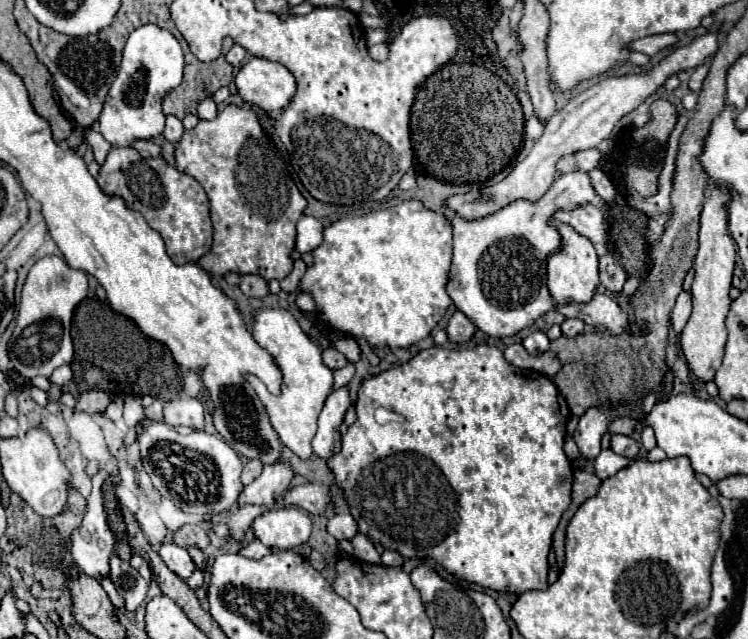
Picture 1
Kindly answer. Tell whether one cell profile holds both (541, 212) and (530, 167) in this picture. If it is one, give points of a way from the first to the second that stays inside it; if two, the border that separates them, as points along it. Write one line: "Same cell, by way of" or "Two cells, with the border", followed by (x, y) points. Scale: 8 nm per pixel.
Two cells, with the border (526, 204), (536, 203), (538, 199), (542, 199), (544, 195), (549, 194), (551, 184), (556, 180), (556, 177), (558, 177), (558, 175)

